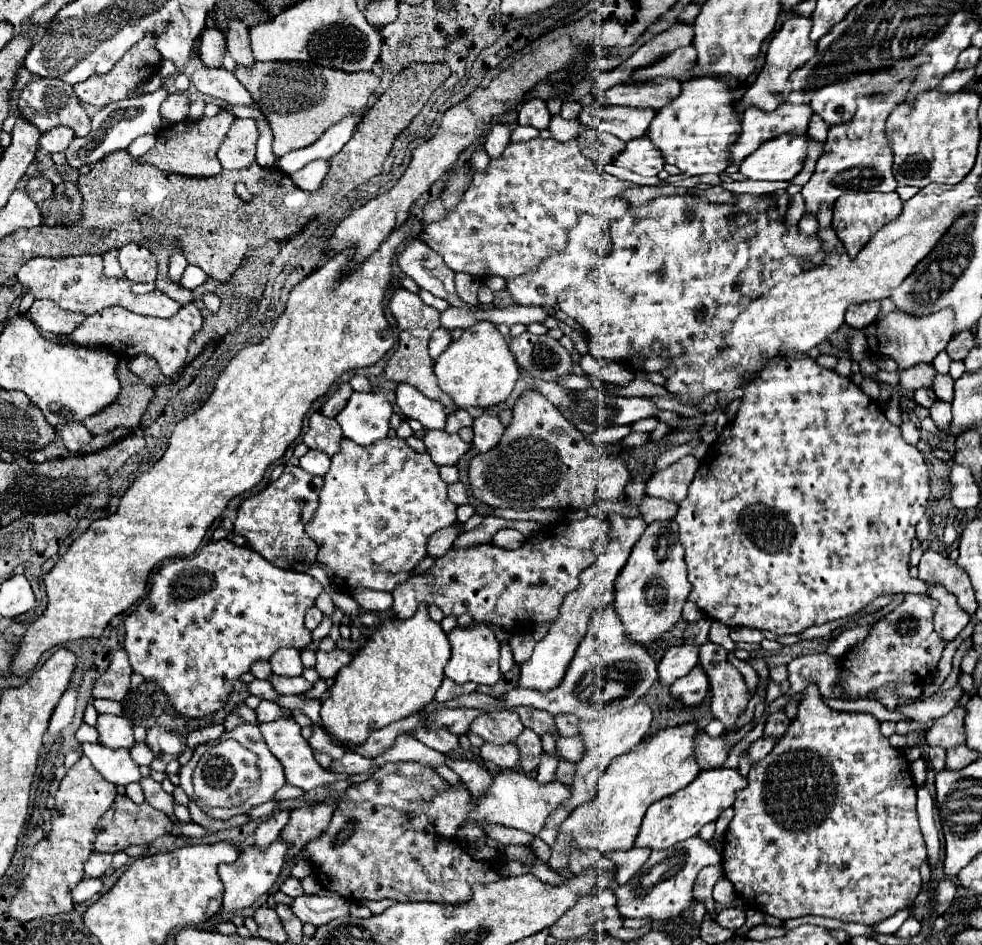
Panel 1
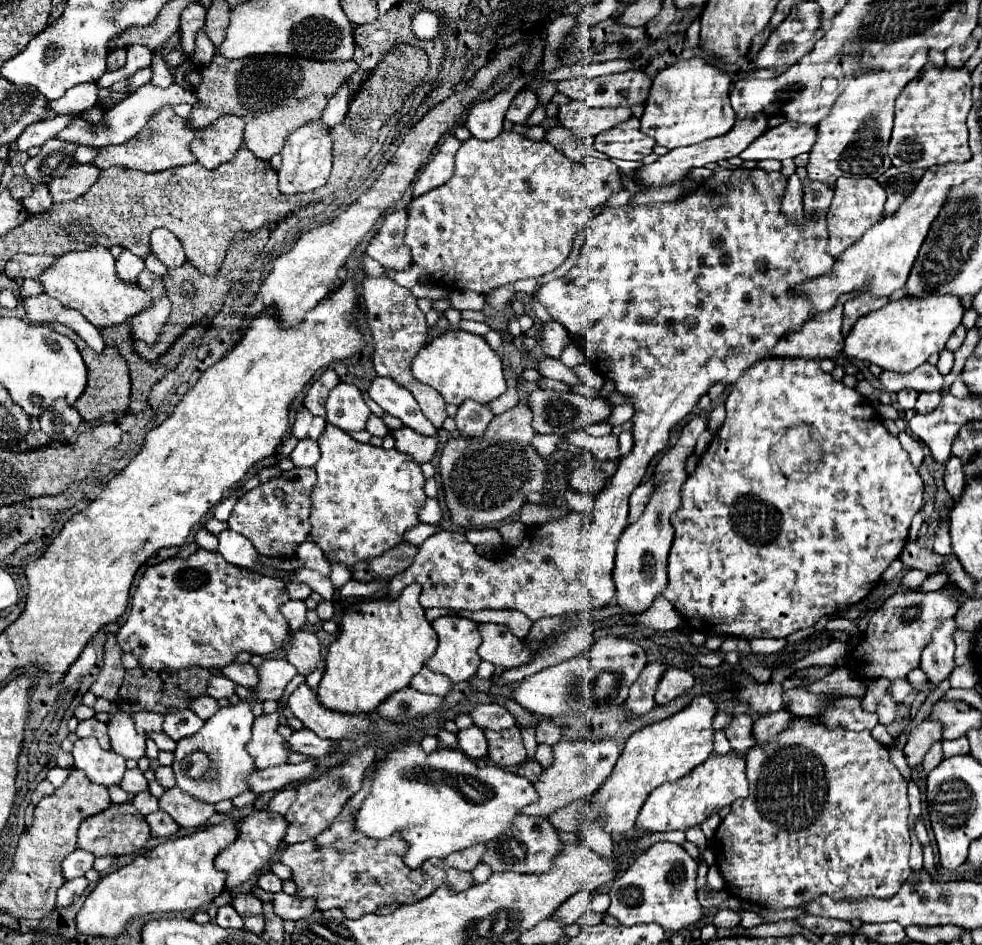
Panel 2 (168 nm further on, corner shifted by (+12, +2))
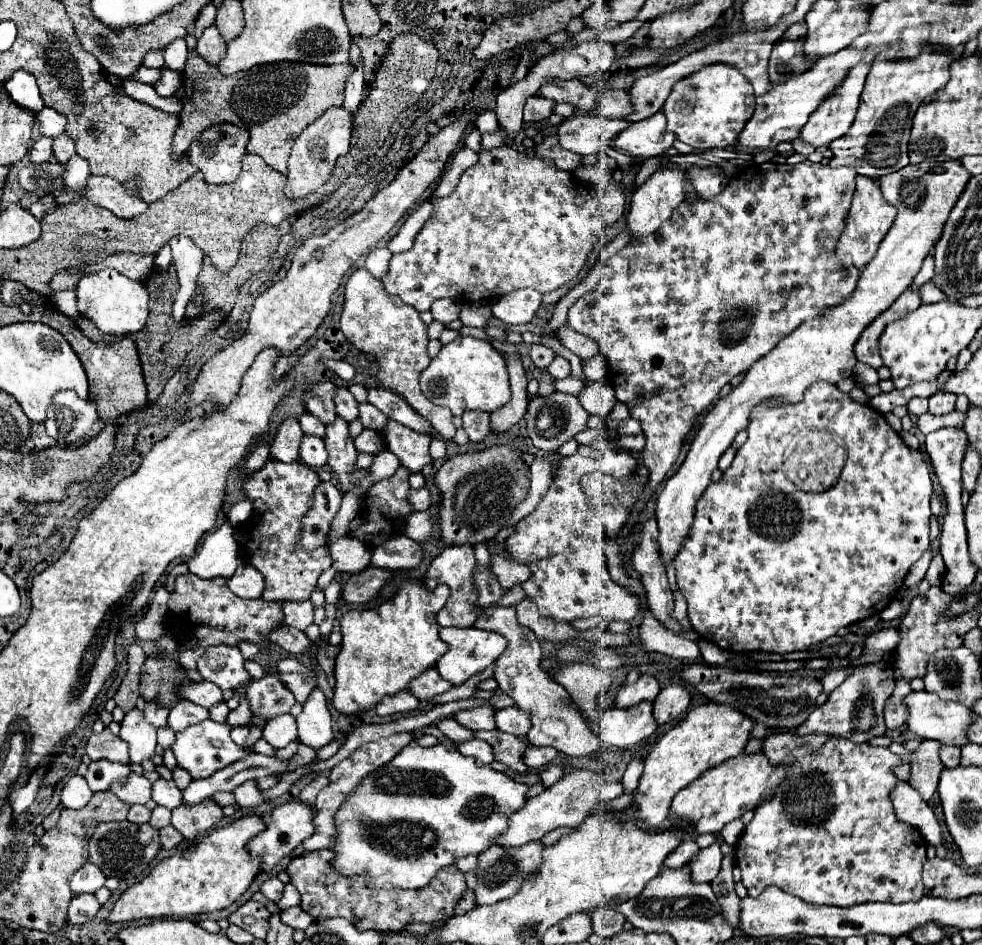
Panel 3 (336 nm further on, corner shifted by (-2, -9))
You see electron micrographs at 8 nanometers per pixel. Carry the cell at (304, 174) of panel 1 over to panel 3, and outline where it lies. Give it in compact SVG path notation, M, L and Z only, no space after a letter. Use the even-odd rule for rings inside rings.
M338 106L338 108L328 108L328 112L324 112L324 116L314 120L296 138L290 160L288 160L288 174L286 174L288 182L284 188L284 194L288 196L288 200L300 200L304 196L310 196L312 192L316 192L330 180L336 160L340 156L348 154L350 138L352 138L350 132L352 132L352 114L348 110L344 110L342 106Z

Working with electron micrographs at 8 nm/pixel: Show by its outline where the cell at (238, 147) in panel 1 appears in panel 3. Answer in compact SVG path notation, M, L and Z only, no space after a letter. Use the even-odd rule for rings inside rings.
M218 124L208 130L204 130L198 140L194 140L186 152L188 160L204 174L204 180L210 184L228 184L238 178L242 168L242 158L246 154L248 144L248 130L236 126L236 124Z

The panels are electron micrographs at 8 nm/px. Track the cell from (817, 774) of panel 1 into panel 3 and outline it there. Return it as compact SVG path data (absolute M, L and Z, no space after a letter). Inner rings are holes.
M832 738L828 740L818 752L814 752L812 748L808 748L808 744L802 744L800 748L796 748L794 752L794 762L786 766L786 778L782 780L782 784L776 788L776 792L772 794L770 802L762 802L756 810L754 810L754 818L752 822L746 826L746 830L742 832L740 840L734 846L734 864L740 868L742 872L742 884L748 890L750 898L758 898L760 892L764 892L768 886L778 886L780 890L792 894L792 896L800 896L804 902L810 904L832 904L832 906L854 906L854 904L862 904L862 902L892 902L892 904L904 904L904 902L914 902L920 900L924 896L924 884L922 884L922 866L926 862L926 842L922 838L922 834L910 826L904 824L902 820L896 818L894 812L894 804L892 804L892 790L898 782L894 768L900 766L900 758L896 754L892 754L888 748L878 748L878 746L870 746L870 744L854 744L848 742L844 738Z

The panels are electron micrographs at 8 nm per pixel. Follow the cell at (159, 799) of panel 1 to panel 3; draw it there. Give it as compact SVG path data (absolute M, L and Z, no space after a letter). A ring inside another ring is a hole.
M130 776L126 784L112 784L110 792L114 792L126 804L146 804L152 798L152 784L144 776Z

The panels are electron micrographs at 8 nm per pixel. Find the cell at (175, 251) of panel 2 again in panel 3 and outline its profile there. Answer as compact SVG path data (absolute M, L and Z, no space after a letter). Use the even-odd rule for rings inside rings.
M174 236L170 240L170 248L172 248L172 256L174 256L174 266L178 272L178 282L180 282L180 290L174 296L172 316L174 316L174 320L180 322L184 318L190 296L196 290L196 278L202 268L204 254L200 248L194 246L194 242L190 238L184 238L184 236Z

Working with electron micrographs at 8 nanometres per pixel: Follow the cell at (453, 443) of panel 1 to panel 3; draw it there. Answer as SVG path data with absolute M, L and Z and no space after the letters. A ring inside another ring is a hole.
M388 422L388 426L382 430L382 436L386 440L386 446L390 452L394 452L400 462L410 468L412 472L422 472L426 464L432 464L430 456L430 436L414 432L398 422Z

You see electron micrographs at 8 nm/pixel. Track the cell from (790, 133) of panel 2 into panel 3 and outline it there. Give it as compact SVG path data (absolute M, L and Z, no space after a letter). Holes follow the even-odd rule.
M868 56L864 62L860 62L856 68L852 68L852 70L848 72L848 76L844 78L844 82L842 82L840 88L836 90L836 94L830 94L810 115L808 122L802 128L798 138L804 140L806 144L814 146L814 148L820 148L820 146L826 146L826 144L830 144L832 140L840 138L844 132L848 132L848 128L852 126L852 120L854 120L854 116L856 116L858 98L860 98L860 92L862 92L862 88L864 88L864 80L866 80L866 74L868 74L868 70L870 70L870 64L872 64L872 56Z

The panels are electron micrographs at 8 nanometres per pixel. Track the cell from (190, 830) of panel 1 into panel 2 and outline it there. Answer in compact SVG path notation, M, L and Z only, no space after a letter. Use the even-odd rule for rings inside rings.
M154 811L146 815L146 821L156 837L170 837L178 831L178 825L174 825L174 821L170 821L170 815L162 811Z

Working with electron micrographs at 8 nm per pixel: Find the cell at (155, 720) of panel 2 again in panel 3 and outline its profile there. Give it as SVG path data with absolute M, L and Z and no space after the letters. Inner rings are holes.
M148 702L144 706L144 714L148 724L152 724L154 728L166 728L168 726L168 708L160 708L154 702Z

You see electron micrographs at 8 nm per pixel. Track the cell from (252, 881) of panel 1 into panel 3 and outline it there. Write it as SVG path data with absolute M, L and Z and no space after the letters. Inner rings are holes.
M292 800L292 802L286 802L282 806L278 806L276 810L272 810L270 818L268 818L268 824L266 824L266 830L260 832L258 836L254 836L250 842L248 842L248 852L252 858L260 858L262 866L260 870L262 872L268 872L272 870L284 856L288 856L304 838L312 836L314 834L314 824L312 824L312 808L308 804L302 804L300 800Z

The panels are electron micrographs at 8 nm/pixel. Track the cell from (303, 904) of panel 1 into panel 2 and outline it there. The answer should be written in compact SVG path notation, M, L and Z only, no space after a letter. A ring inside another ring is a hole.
M276 893L272 905L274 905L274 913L278 917L292 919L292 921L304 919L310 913L314 913L314 901L302 899L296 895L286 895L286 893Z

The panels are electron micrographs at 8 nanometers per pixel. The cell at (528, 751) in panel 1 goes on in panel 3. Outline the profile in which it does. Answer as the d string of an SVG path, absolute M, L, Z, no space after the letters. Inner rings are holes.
M500 730L476 732L474 736L480 740L486 740L494 748L494 760L506 764L514 772L528 772L528 766L524 764L524 752L528 748L526 742L522 742L516 736L504 734Z

